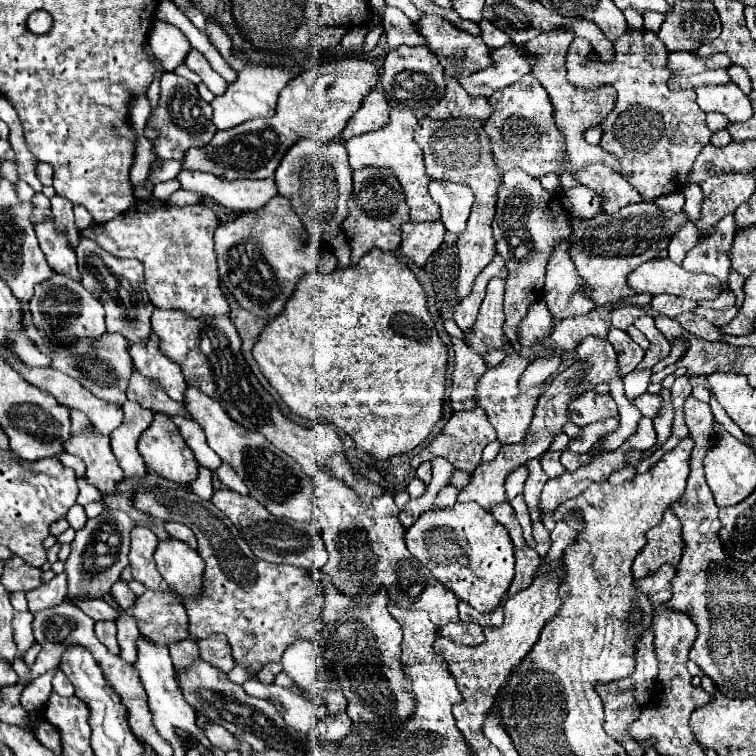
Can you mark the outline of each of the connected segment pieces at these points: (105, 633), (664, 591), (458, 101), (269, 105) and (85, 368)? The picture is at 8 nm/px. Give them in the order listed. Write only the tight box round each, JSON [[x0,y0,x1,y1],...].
[[95,620,119,654],[635,564,677,604],[429,80,491,122],[211,62,301,130],[19,302,133,406]]

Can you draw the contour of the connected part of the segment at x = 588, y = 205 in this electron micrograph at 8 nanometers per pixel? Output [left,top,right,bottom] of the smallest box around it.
[561,184,603,218]

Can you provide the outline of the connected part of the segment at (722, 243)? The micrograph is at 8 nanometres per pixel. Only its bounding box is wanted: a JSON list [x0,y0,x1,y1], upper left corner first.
[683,214,735,286]

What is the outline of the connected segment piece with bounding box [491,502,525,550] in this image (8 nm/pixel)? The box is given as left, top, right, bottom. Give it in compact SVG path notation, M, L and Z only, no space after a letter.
M509 502L495 504L495 506L491 508L491 514L493 514L493 518L495 518L497 522L501 522L501 524L509 530L509 536L511 536L515 548L517 548L517 550L523 548L523 546L525 546L525 540L523 540L521 526L519 526L519 522L517 522L517 518L515 518L515 512L513 512L511 504L509 504Z

